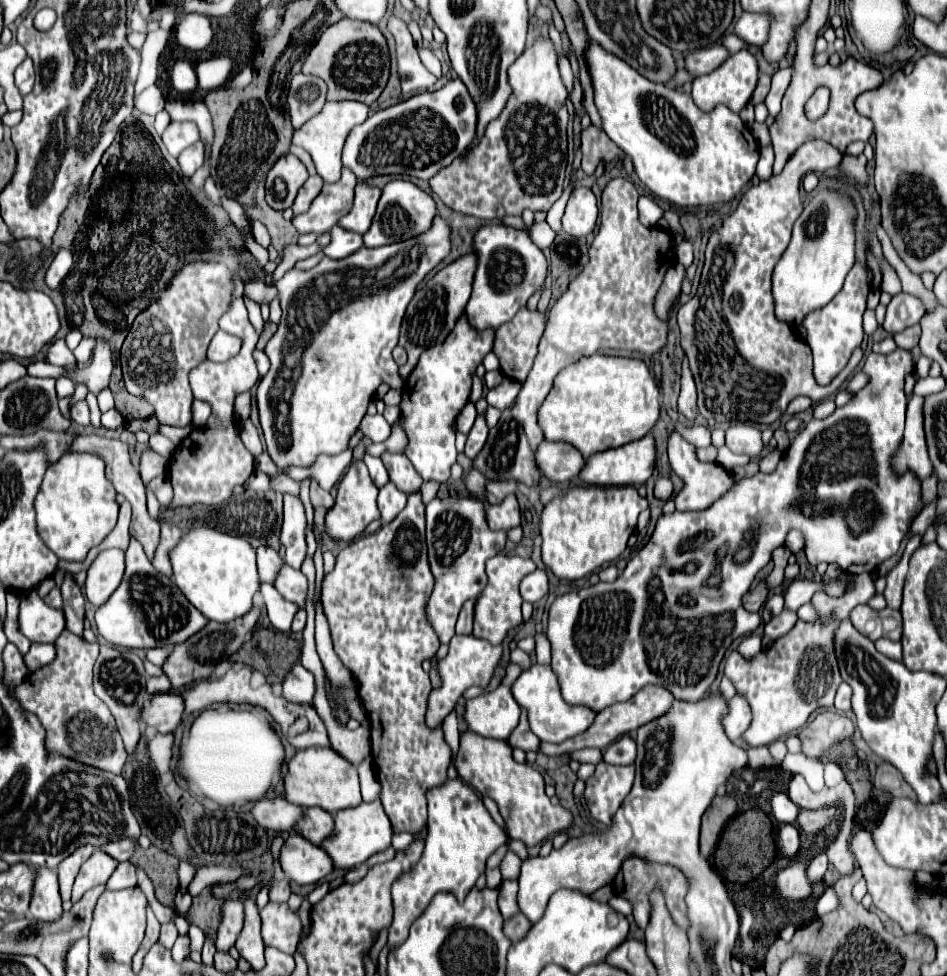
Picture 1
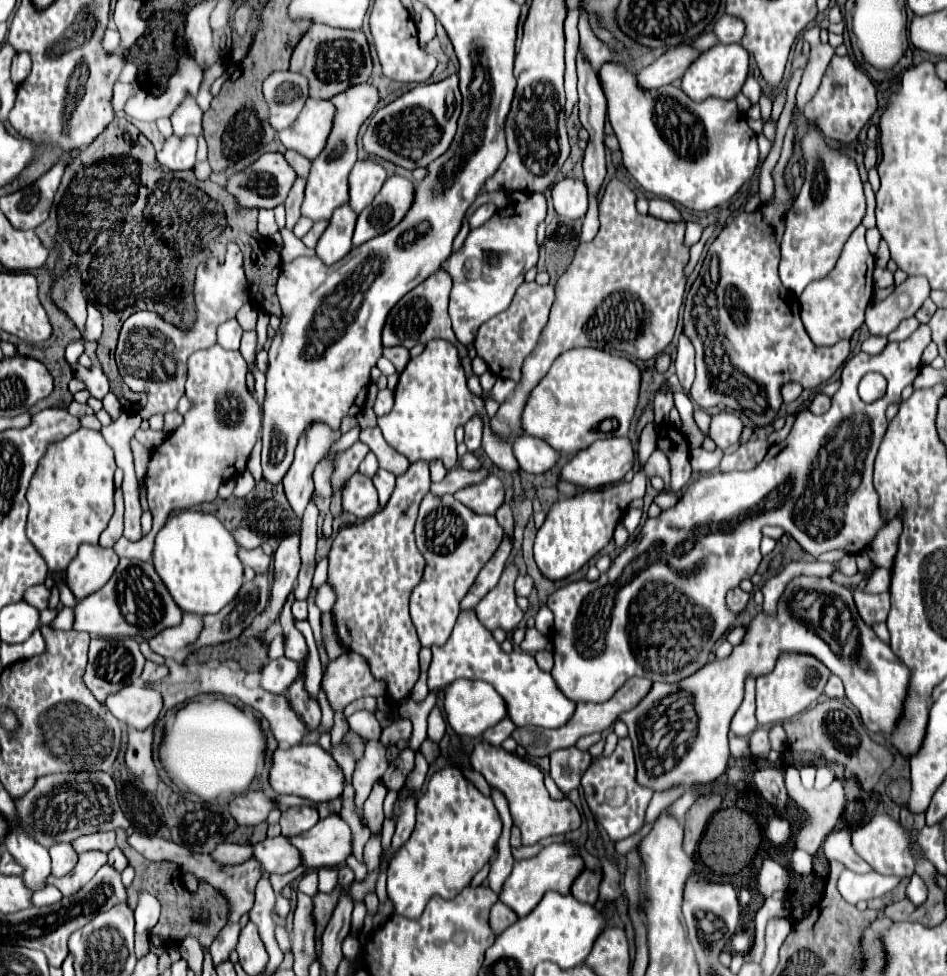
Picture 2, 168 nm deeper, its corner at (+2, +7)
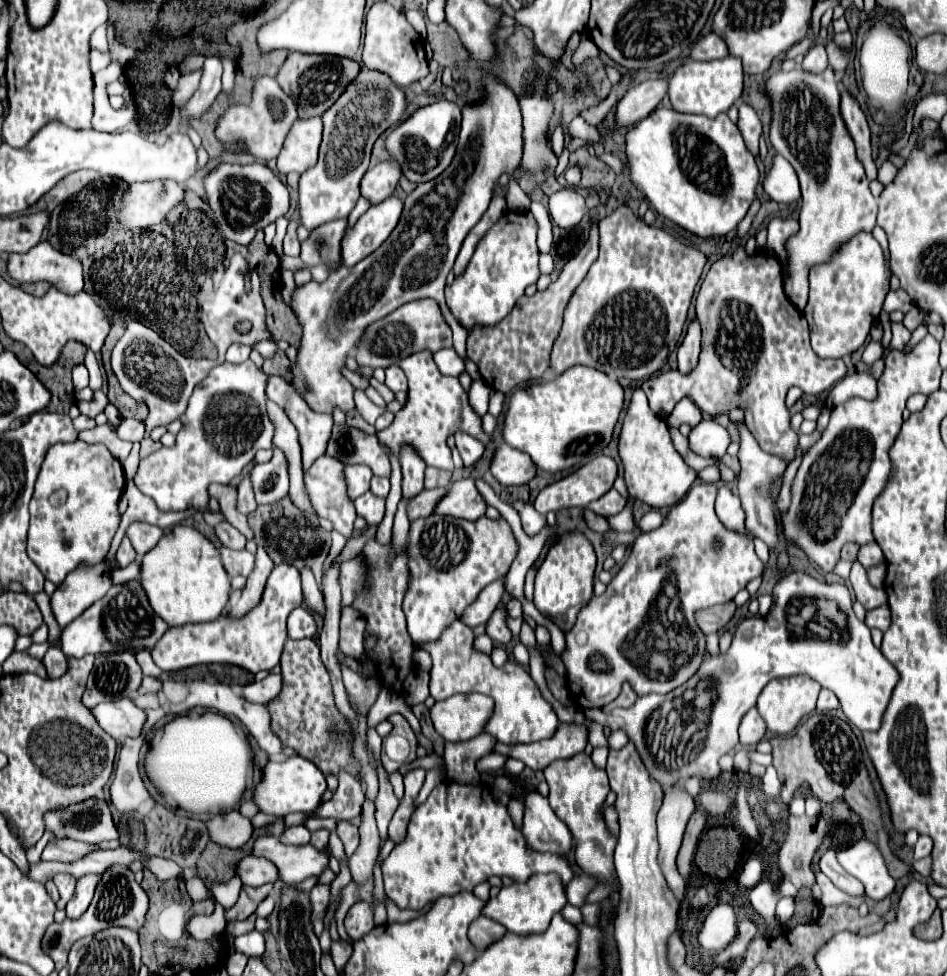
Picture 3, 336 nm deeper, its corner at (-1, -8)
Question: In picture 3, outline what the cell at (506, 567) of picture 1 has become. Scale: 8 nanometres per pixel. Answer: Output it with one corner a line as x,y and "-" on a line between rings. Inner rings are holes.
495,610
487,622
487,636
497,644
509,644
513,638
511,630
505,624
505,618
507,618
505,610

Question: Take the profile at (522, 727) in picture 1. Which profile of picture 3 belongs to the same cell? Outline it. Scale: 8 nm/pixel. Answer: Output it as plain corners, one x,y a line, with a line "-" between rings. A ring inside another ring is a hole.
479,734
465,742
445,742
443,760
447,764
447,778
465,784
469,780
479,780
479,774
475,770
475,762
489,754
489,748
493,748
495,740
493,736

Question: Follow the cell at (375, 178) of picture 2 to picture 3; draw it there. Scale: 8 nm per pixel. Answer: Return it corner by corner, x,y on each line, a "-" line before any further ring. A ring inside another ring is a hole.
391,158
385,162
379,162
375,168
367,170
361,180
361,194
371,200
371,204
379,204
385,198
389,198
399,184
401,178
401,166

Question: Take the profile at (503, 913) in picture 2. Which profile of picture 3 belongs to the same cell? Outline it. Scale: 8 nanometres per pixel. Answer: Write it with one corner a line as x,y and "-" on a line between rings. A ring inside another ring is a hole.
479,916
469,926
469,940
477,948
477,952
483,952
483,948
487,948
495,940
499,940
505,932
507,930
501,928
501,924
497,924
495,920
489,920
485,916

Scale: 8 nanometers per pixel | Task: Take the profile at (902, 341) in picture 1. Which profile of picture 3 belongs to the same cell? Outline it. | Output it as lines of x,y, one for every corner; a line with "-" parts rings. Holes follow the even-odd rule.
891,322
891,332
893,332
891,348
903,350
903,346
905,346
905,344
909,342
909,338
911,338
911,332
909,332
903,324
897,324
897,322

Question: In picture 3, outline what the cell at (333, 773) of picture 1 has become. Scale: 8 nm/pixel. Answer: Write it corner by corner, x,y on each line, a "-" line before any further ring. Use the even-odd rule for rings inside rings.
291,756
283,762
267,762
261,772
261,782
253,790
253,802
257,804
259,812
271,816
287,816
291,812
313,812
319,806
325,790
327,784
321,770
309,760
303,760
301,756

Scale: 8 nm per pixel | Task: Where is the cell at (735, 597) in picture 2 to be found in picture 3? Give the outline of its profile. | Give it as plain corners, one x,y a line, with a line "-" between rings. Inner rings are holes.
727,602
727,604
721,604
721,606
713,606
713,608
699,610
699,612
695,614
697,626
701,628
703,634
719,632
719,630
733,618
735,608
737,608
737,606
735,606
733,602

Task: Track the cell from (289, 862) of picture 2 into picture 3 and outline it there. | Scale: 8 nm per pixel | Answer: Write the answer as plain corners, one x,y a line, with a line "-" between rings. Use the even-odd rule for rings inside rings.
245,856
237,864
237,876
241,878
243,886
257,888
257,886
263,886
267,882
275,882
277,868
273,868
273,864
269,864
269,860
265,860
265,858

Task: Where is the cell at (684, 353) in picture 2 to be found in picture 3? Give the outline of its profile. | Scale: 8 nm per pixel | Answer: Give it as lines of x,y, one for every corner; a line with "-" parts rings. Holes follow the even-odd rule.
697,318
691,320
687,334
679,346
679,370
681,372
689,372
699,358
699,350
701,350
701,326
697,322

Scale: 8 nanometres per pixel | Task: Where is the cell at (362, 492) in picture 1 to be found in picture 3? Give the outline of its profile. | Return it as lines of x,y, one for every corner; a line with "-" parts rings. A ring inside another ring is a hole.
365,492
355,500
357,516
363,516
369,526
379,524
385,514
385,498
375,496
373,492

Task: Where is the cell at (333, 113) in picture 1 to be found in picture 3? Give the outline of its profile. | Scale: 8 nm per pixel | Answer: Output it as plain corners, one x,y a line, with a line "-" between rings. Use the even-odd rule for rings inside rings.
309,118
309,120
297,120
283,144
283,150
277,156
277,170
279,174
289,172
305,172
305,168
311,168
317,164
317,152
321,144
321,132
323,124
321,118

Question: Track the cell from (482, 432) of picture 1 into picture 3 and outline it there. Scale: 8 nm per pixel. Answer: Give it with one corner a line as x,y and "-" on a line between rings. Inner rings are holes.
455,432
453,436
455,436
455,446
457,446
457,450
459,450
461,458
463,458
463,464
473,466
483,454
481,440
477,440
477,438
473,438
473,436
465,434
465,432

